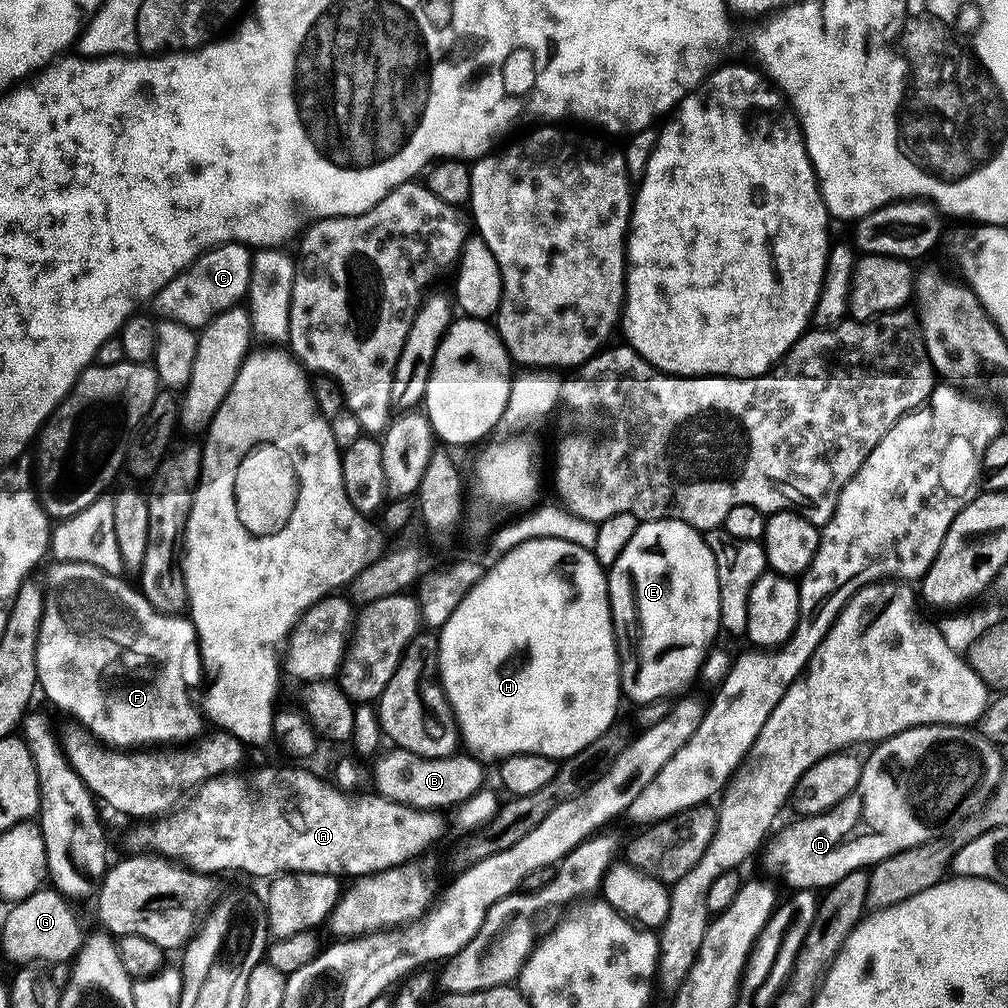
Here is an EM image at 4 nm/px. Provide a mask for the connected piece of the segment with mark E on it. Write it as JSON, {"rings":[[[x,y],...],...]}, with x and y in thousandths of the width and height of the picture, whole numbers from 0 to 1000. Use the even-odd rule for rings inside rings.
{"rings":[[[641,516],[641,517],[638,517],[638,518],[635,518],[635,519],[632,519],[632,521],[631,521],[631,525],[630,525],[630,526],[629,526],[629,534],[625,534],[625,539],[624,539],[624,540],[623,540],[623,541],[622,541],[622,542],[621,542],[621,546],[617,546],[617,550],[613,550],[613,554],[612,554],[612,555],[611,555],[611,557],[610,557],[610,558],[608,558],[608,560],[607,560],[607,563],[606,563],[606,563],[604,563],[604,564],[602,564],[602,567],[601,567],[601,570],[602,570],[602,572],[603,572],[603,600],[605,600],[605,601],[606,601],[606,603],[607,603],[607,623],[608,623],[608,625],[610,625],[610,626],[611,626],[611,649],[612,649],[612,651],[614,651],[614,653],[615,653],[615,682],[616,682],[616,684],[617,684],[617,687],[618,687],[618,689],[619,689],[619,690],[620,690],[620,691],[622,691],[622,693],[623,693],[623,690],[624,690],[624,692],[625,692],[625,693],[627,693],[627,694],[632,694],[632,695],[631,695],[631,696],[630,696],[630,697],[631,697],[631,698],[632,698],[632,699],[635,699],[635,700],[638,700],[638,699],[641,699],[641,698],[645,698],[645,697],[649,697],[649,696],[651,696],[651,695],[662,695],[662,694],[663,694],[663,693],[664,693],[664,692],[667,692],[667,691],[670,691],[670,690],[671,690],[671,689],[672,689],[672,688],[675,688],[675,688],[671,688],[671,688],[670,688],[670,687],[675,687],[675,686],[677,686],[677,685],[678,685],[678,683],[679,683],[679,682],[681,682],[681,681],[682,681],[682,679],[683,679],[683,678],[685,678],[685,677],[686,677],[686,675],[687,675],[687,674],[688,674],[688,673],[689,673],[689,671],[690,671],[690,670],[692,670],[692,669],[693,669],[693,671],[694,671],[694,670],[695,670],[695,667],[696,667],[696,664],[697,664],[697,663],[698,663],[698,662],[699,662],[699,659],[700,659],[700,658],[699,658],[699,652],[700,652],[700,650],[702,650],[702,648],[703,648],[703,646],[704,646],[704,644],[705,644],[705,643],[706,643],[706,642],[707,642],[707,639],[708,639],[708,638],[706,638],[706,634],[708,634],[708,633],[709,633],[709,631],[710,631],[710,627],[711,627],[711,628],[713,628],[713,627],[714,627],[714,626],[715,626],[715,621],[714,621],[714,610],[713,610],[713,609],[712,609],[712,565],[711,565],[711,564],[710,564],[710,563],[709,563],[709,562],[708,562],[708,550],[704,550],[704,542],[703,542],[703,541],[702,541],[702,538],[701,538],[701,535],[699,535],[699,533],[698,533],[698,532],[697,532],[697,531],[695,531],[695,529],[694,529],[694,528],[693,528],[693,527],[691,527],[691,525],[688,525],[688,524],[686,524],[686,523],[685,523],[685,521],[683,521],[683,520],[682,520],[682,519],[681,519],[681,518],[677,518],[677,517],[676,517],[676,516]]]}

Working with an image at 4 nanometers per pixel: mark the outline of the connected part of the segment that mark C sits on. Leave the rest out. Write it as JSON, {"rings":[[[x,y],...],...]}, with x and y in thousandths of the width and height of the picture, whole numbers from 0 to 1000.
{"rings":[[[218,242],[214,246],[207,246],[202,253],[196,255],[190,261],[189,266],[184,266],[179,273],[174,274],[164,286],[160,286],[153,295],[155,302],[154,313],[162,315],[164,318],[171,318],[174,321],[180,321],[185,325],[191,327],[201,327],[214,313],[222,309],[233,306],[245,295],[246,277],[250,267],[251,251],[245,245],[238,244],[231,248],[225,242]]]}

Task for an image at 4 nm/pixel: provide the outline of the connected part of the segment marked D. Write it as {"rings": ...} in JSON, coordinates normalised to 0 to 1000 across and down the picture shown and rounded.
{"rings":[[[916,718],[910,722],[904,722],[898,726],[893,726],[890,730],[882,730],[879,734],[874,734],[868,739],[869,742],[862,748],[853,759],[853,771],[851,780],[839,791],[831,800],[827,800],[821,806],[816,806],[811,810],[787,813],[787,817],[782,817],[774,826],[771,824],[757,838],[756,850],[758,849],[758,861],[766,869],[771,869],[774,873],[779,873],[786,883],[820,883],[826,877],[831,876],[839,867],[864,862],[866,857],[875,855],[875,851],[883,851],[883,847],[891,847],[895,843],[905,841],[908,837],[916,837],[918,833],[927,833],[931,829],[936,829],[951,819],[954,814],[960,813],[963,809],[976,801],[980,793],[984,791],[984,786],[990,780],[992,767],[997,765],[998,758],[992,755],[993,743],[987,737],[973,729],[971,725],[960,720],[949,718]]]}

